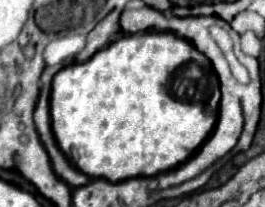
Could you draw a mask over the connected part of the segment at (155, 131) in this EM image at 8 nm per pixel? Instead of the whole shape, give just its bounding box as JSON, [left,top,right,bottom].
[52,32,220,182]

